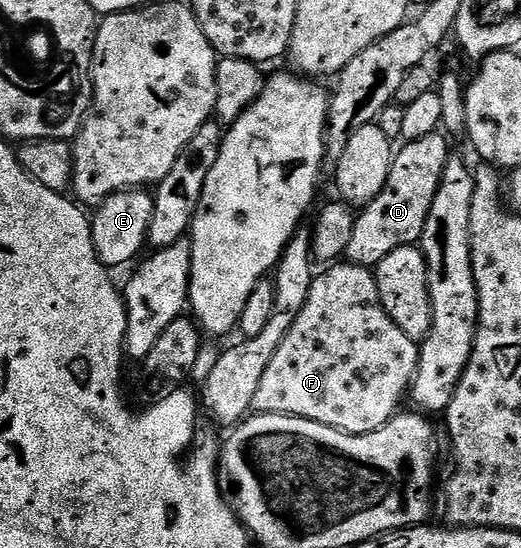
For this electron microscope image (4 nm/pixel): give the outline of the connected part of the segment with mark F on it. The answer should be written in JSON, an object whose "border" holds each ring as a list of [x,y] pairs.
{"border":[[[337,262],[317,274],[310,285],[306,305],[296,314],[290,333],[282,337],[278,353],[266,373],[258,393],[254,393],[252,411],[262,415],[293,415],[306,421],[318,421],[327,427],[345,431],[348,435],[374,433],[386,426],[401,410],[400,402],[409,394],[412,379],[418,369],[420,348],[382,309],[375,274],[356,263]]]}

